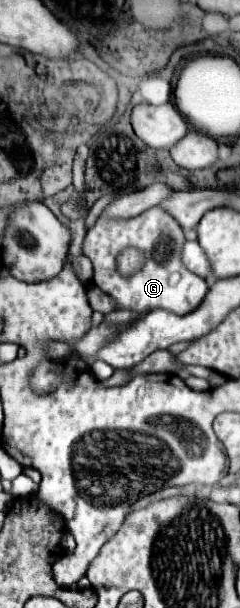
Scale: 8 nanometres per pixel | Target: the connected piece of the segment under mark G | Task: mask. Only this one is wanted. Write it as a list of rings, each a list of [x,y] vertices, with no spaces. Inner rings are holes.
[[[151,207],[133,219],[109,219],[99,217],[95,225],[87,231],[83,253],[91,259],[95,277],[93,283],[107,295],[111,295],[121,309],[145,311],[145,309],[167,309],[177,315],[191,313],[199,307],[209,287],[207,281],[191,273],[181,261],[181,247],[185,245],[185,235],[181,225],[163,209]],[[125,249],[137,249],[143,253],[145,261],[133,275],[121,275],[117,271],[117,257]]]

